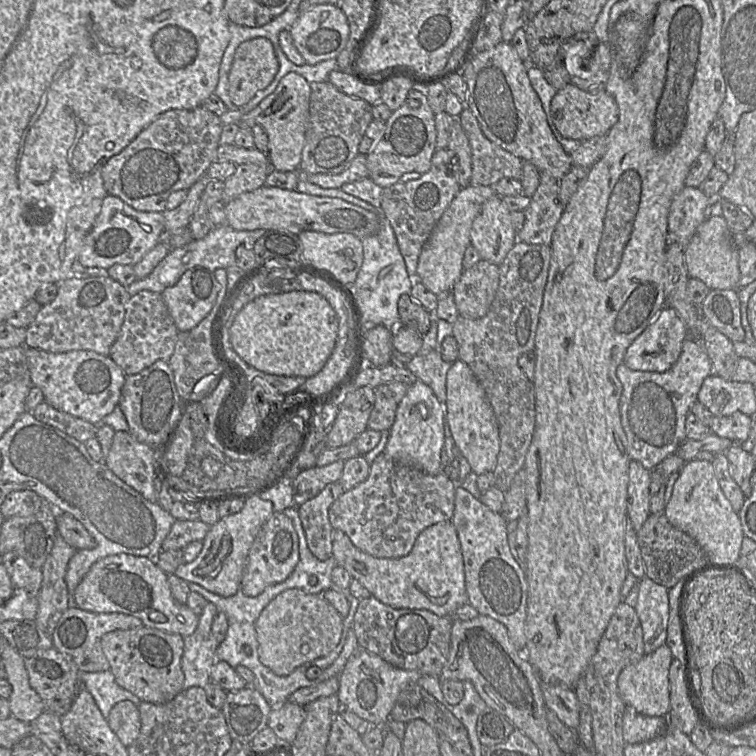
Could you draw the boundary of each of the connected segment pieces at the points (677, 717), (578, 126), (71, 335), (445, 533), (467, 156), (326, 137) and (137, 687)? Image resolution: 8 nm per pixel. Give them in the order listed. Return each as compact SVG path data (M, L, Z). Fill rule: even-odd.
M673 659L669 668L670 709L667 714L671 726L690 735L700 722L689 694L686 671L677 659Z
M573 84L557 90L550 104L553 123L559 133L567 139L587 141L606 135L619 119L618 105L604 89L586 90Z
M109 276L88 278L69 277L57 284L56 298L41 306L35 319L26 327L25 346L51 353L63 353L72 350L91 350L109 356L110 348L117 339L124 321L126 305L131 298L126 288Z
M451 521L425 528L409 554L400 558L379 558L358 549L341 530L332 530L332 554L337 564L358 580L382 603L393 608L426 609L438 616L450 615L468 603L461 545Z
M454 117L447 150L450 156L450 169L461 188L471 185L471 147L459 117Z
M329 81L310 83L309 119L298 171L308 174L338 174L359 154L359 144L373 120L372 106L346 95Z
M142 625L134 629L119 629L105 633L101 638L101 648L109 662L109 670L120 687L142 701L163 704L183 690L184 674L181 669L183 641L183 636L179 634Z

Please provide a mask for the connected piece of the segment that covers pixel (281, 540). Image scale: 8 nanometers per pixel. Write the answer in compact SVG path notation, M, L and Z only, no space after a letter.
M274 511L259 529L248 553L240 588L254 597L270 585L284 581L299 561L299 540L293 523L283 512Z

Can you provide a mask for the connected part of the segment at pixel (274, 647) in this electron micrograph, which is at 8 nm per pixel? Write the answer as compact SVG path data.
M287 589L262 610L255 622L259 659L278 676L287 676L297 667L328 655L339 643L343 618L322 594Z

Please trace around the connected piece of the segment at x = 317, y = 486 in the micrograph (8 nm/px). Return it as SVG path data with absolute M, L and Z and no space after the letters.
M335 461L325 466L314 466L300 472L292 481L292 494L296 506L312 499L324 487L339 482L345 461Z

